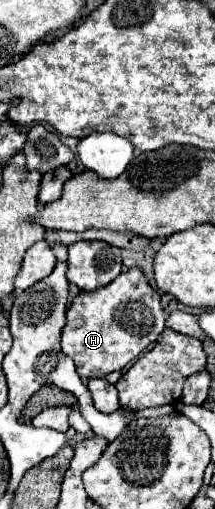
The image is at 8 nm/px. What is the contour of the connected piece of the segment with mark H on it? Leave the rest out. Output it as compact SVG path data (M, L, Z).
M131 267L119 273L109 285L95 291L87 291L87 293L81 291L75 297L75 301L67 311L67 325L63 329L61 347L63 347L63 353L75 361L75 367L81 379L105 377L111 371L125 369L133 359L137 359L143 351L147 351L149 345L153 345L157 337L163 333L163 329L165 329L165 313L161 307L159 293L149 285L141 267Z

